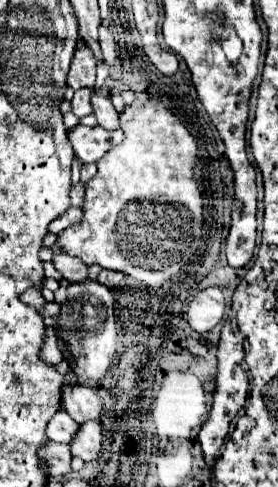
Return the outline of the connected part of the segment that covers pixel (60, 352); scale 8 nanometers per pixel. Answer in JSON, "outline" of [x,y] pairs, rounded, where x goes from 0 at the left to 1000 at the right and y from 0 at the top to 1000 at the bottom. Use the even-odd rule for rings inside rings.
{"outline":[[[169,671],[169,696],[162,696],[162,713],[147,729],[169,745],[191,745],[191,749],[241,737],[241,704],[205,688],[205,676]]]}

